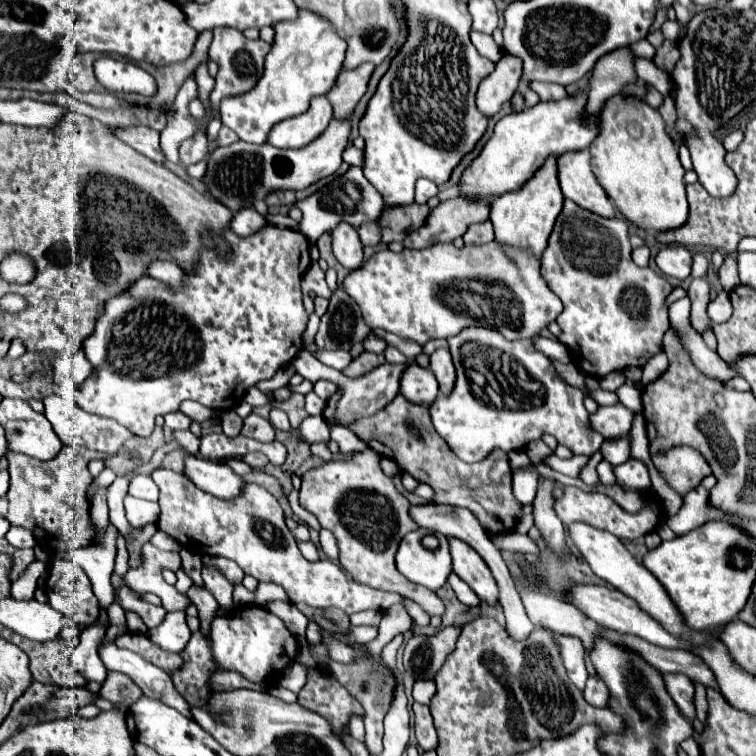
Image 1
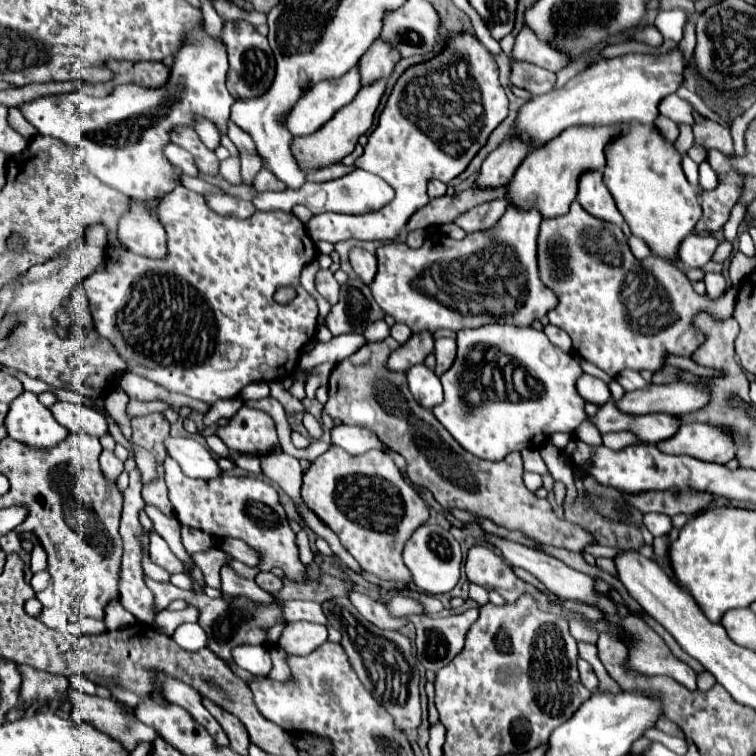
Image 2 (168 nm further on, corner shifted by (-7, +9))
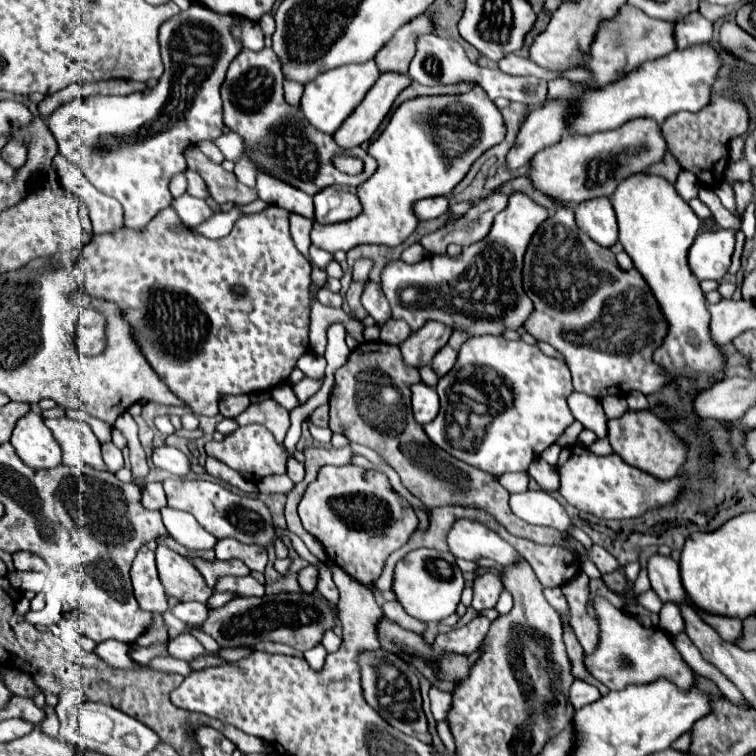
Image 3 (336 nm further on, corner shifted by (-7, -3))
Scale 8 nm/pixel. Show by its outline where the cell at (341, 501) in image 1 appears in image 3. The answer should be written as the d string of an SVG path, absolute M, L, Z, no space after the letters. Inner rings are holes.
M355 464L323 466L299 502L299 518L303 528L323 544L329 560L361 584L375 584L387 556L407 544L419 524L415 512L405 508L381 472Z

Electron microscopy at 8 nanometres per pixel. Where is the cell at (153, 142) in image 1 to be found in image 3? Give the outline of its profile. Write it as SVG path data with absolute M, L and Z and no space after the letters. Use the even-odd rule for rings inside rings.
M187 170L187 180L189 180L189 188L187 188L187 194L195 196L195 198L209 198L209 192L207 192L207 186L203 182L203 178L199 178L197 172L193 170Z

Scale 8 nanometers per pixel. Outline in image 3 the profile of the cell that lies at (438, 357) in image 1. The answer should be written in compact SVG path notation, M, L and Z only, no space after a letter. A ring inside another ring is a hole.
M443 346L443 348L435 354L435 358L433 358L433 362L431 362L431 368L437 372L437 376L445 376L445 374L453 368L455 360L457 360L457 350L453 350L451 346Z

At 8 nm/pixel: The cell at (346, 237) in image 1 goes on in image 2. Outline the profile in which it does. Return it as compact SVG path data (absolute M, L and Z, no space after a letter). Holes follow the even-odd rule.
M351 248L349 250L349 262L353 266L353 270L361 276L361 280L365 284L369 284L377 272L377 258L375 254L363 250L363 248Z

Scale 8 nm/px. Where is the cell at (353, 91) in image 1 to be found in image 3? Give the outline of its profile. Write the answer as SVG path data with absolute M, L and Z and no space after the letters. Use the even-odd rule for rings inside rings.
M421 14L415 20L401 26L395 36L377 52L375 62L381 72L407 72L411 56L415 56L415 40L425 36L427 32L435 32L435 26L429 16Z

